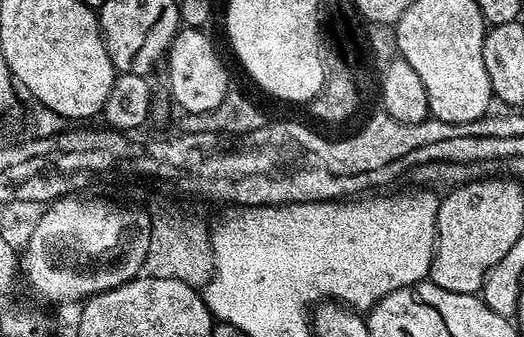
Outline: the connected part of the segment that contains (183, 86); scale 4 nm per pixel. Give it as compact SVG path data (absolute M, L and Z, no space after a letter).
M181 28L166 54L168 89L173 97L171 100L176 100L184 113L208 112L222 103L223 97L230 90L228 69L220 62L220 57L206 34L204 29Z

